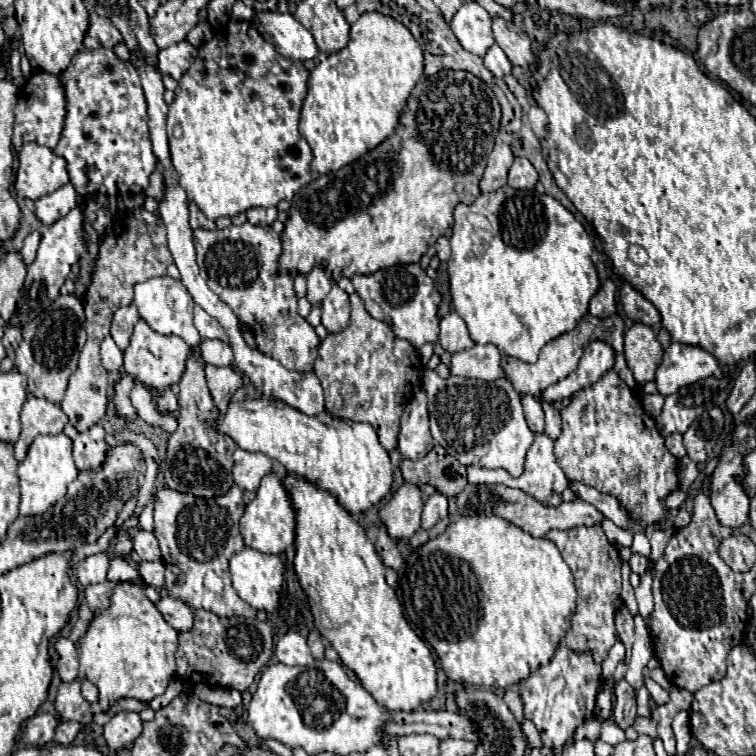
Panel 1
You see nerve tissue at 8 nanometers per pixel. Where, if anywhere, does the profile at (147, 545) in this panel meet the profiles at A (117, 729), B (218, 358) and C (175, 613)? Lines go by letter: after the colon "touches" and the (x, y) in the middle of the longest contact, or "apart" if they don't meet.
A: apart
B: apart
C: apart

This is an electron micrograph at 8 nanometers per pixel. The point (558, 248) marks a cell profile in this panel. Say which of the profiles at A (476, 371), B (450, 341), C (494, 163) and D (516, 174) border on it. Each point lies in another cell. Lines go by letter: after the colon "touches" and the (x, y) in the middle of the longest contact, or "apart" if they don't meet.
A: touches (491, 344)
B: touches (465, 324)
C: touches (494, 190)
D: touches (518, 188)

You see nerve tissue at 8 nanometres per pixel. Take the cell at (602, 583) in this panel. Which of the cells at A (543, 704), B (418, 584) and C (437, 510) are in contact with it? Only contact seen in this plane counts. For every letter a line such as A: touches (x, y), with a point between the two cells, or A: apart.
A: touches (582, 651)
B: touches (573, 578)
C: apart

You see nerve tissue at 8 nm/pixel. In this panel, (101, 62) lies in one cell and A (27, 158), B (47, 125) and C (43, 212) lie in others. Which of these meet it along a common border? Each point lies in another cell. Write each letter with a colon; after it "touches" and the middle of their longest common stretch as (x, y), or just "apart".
A: touches (64, 161)
B: touches (66, 110)
C: touches (75, 190)

